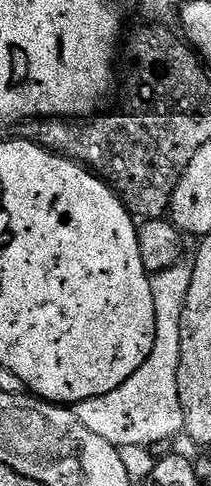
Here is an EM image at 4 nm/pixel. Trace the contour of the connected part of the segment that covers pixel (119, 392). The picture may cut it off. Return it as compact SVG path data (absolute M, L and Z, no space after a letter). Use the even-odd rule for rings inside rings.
M183 261L175 267L151 275L153 313L157 317L153 353L149 353L145 365L141 365L141 369L137 369L137 373L133 373L125 385L113 389L113 393L74 404L77 421L81 421L85 429L97 433L97 437L105 437L105 441L114 447L151 447L183 431L181 397L177 393L177 369L181 365L181 317L185 313L185 297L189 293L190 284L191 267Z

